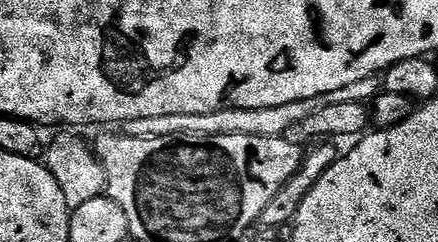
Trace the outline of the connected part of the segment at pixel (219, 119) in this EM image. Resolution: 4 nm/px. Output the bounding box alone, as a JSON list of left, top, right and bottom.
[125,76,383,136]

